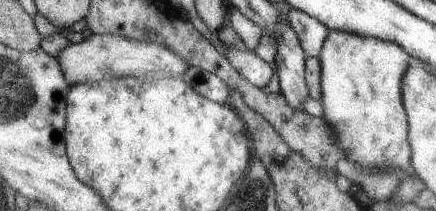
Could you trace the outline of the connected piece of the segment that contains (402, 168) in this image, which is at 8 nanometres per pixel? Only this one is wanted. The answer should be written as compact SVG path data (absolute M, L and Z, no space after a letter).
M330 29L319 56L323 68L321 101L325 114L322 117L333 128L337 144L345 152L344 158L375 171L391 169L402 176L412 172L413 148L409 141L409 116L403 101L402 81L413 56L396 43L334 29Z

